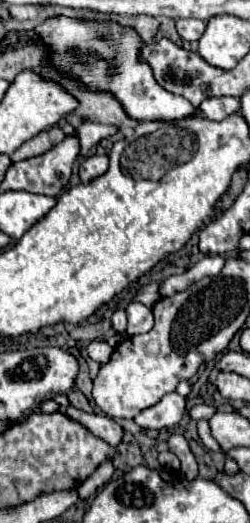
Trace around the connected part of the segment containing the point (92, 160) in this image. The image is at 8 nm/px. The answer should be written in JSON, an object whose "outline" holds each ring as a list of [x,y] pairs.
{"outline":[[[98,154],[84,158],[80,164],[80,180],[86,184],[86,182],[92,182],[94,178],[102,176],[108,168],[108,162],[110,162],[108,156],[98,156]]]}

